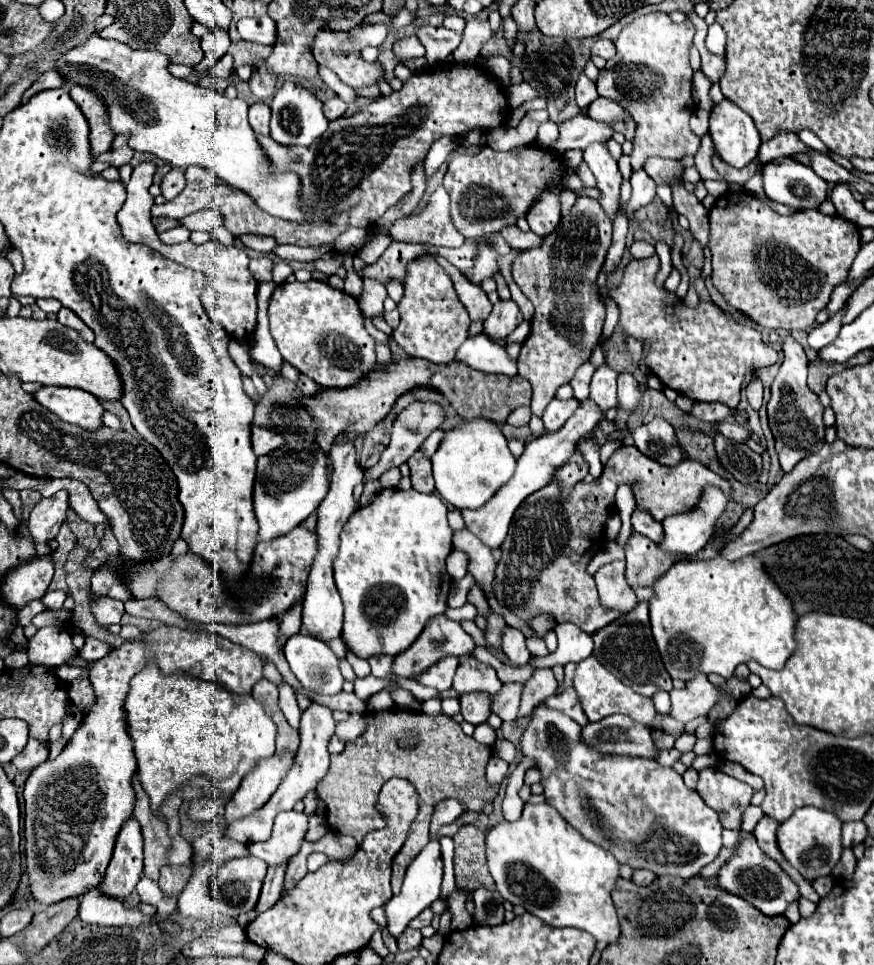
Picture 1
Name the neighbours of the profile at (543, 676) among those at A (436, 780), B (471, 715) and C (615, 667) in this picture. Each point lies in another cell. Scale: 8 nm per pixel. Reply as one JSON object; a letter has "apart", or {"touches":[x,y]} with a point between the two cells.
{"A":"apart","B":"apart","C":"apart"}

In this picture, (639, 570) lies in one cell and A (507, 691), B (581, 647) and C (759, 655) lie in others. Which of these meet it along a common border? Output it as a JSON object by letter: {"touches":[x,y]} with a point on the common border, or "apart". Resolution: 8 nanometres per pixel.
{"A":"apart","B":"apart","C":{"touches":[665,572]}}

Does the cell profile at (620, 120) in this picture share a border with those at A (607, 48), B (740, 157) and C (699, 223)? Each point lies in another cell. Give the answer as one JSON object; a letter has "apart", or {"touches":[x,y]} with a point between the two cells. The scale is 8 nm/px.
{"A":"apart","B":"apart","C":"apart"}

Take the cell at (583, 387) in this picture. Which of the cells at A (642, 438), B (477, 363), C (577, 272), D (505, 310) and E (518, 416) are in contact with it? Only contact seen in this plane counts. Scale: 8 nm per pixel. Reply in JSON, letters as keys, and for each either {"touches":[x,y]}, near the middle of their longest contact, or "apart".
{"A":"apart","B":"apart","C":{"touches":[577,368]},"D":"apart","E":"apart"}

